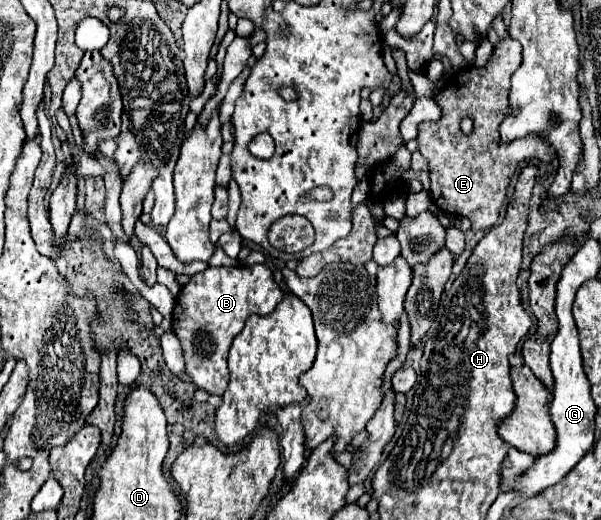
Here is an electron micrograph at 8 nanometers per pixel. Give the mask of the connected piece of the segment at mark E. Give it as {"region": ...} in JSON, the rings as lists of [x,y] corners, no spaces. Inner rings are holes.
{"region":[[[511,37],[503,39],[495,45],[485,67],[465,67],[457,71],[445,89],[435,97],[443,109],[443,117],[435,123],[425,121],[419,125],[419,153],[429,161],[433,203],[441,211],[467,217],[473,231],[489,231],[495,227],[507,197],[507,187],[521,161],[539,159],[549,163],[555,159],[555,149],[545,145],[538,135],[528,135],[507,144],[500,143],[499,123],[509,111],[509,83],[519,65],[521,45]],[[463,117],[469,117],[475,123],[469,135],[459,127]]]}

